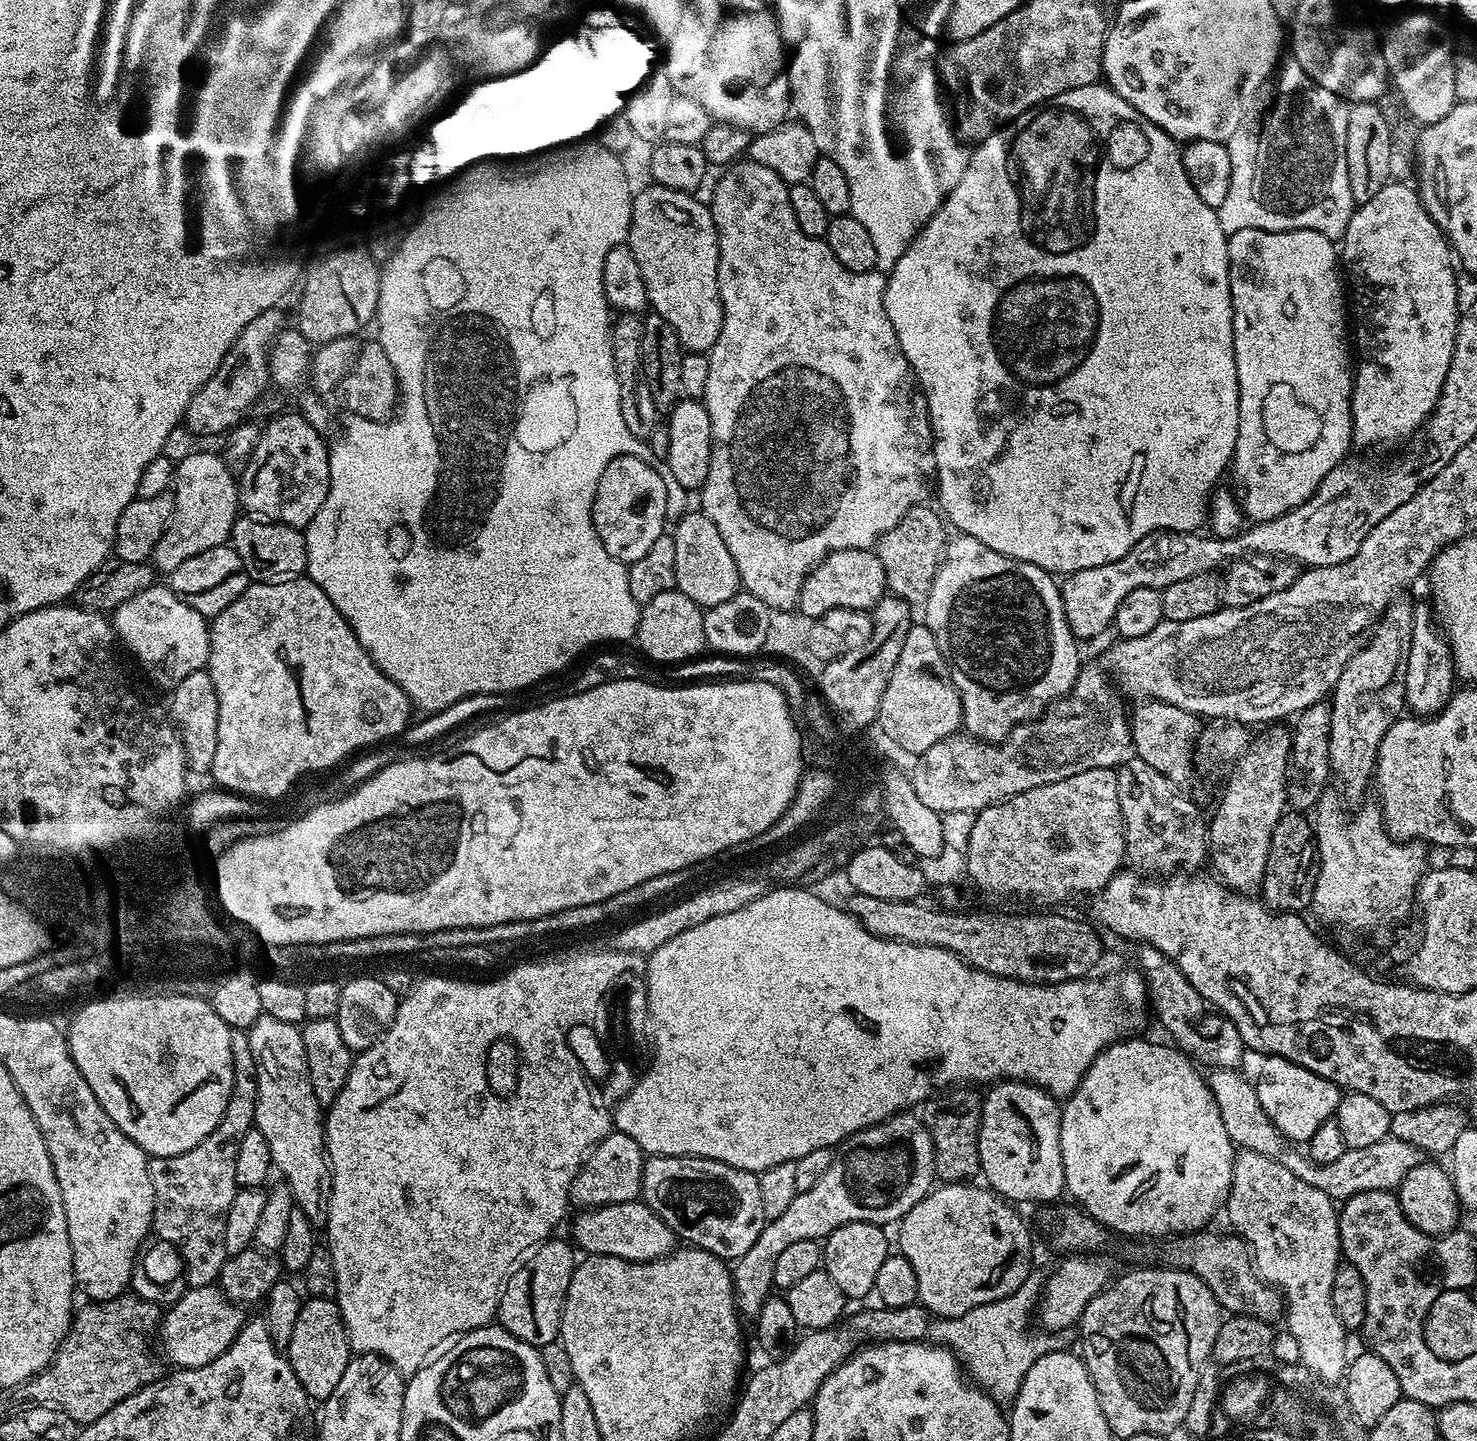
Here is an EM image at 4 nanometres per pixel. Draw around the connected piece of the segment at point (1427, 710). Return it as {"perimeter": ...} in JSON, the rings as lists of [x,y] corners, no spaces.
{"perimeter":[[[1417,607],[1412,614],[1412,637],[1410,654],[1406,662],[1404,691],[1407,711],[1422,717],[1437,716],[1445,708],[1458,680],[1456,669],[1452,666],[1452,648],[1448,645],[1443,631],[1434,623],[1433,613],[1425,608]]]}

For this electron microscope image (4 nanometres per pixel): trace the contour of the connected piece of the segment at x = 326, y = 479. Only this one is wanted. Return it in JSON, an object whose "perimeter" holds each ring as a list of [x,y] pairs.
{"perimeter":[[[299,411],[276,414],[263,425],[258,446],[254,454],[245,462],[238,476],[240,485],[240,506],[247,515],[257,520],[268,520],[272,524],[288,524],[292,528],[305,529],[322,510],[326,494],[330,490],[330,462],[328,461],[329,445],[324,445],[325,437]]]}

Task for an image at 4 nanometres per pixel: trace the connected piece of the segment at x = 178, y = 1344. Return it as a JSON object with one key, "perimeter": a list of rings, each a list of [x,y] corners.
{"perimeter":[[[219,1287],[188,1288],[163,1313],[158,1324],[158,1337],[164,1347],[163,1359],[169,1360],[177,1369],[206,1366],[206,1362],[214,1362],[218,1354],[222,1354],[234,1342],[240,1333],[240,1327],[246,1319],[245,1309],[239,1304],[231,1304],[220,1292]]]}

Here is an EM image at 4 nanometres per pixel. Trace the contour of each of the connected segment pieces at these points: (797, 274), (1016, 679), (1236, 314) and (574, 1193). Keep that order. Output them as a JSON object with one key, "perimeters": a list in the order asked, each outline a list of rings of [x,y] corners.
{"perimeters":[[[[744,158],[733,163],[725,172],[728,173],[717,182],[710,199],[712,221],[720,247],[718,290],[724,317],[718,342],[714,342],[711,352],[707,353],[710,374],[706,378],[702,402],[712,423],[712,461],[710,474],[699,493],[699,507],[708,515],[710,522],[718,526],[718,534],[722,534],[726,550],[730,550],[730,558],[734,558],[734,566],[738,566],[743,591],[758,598],[769,610],[792,610],[797,607],[805,576],[821,560],[838,550],[871,549],[880,536],[889,532],[911,508],[927,501],[924,499],[928,496],[928,487],[933,487],[936,475],[936,449],[928,417],[928,397],[920,391],[912,367],[906,362],[906,354],[902,354],[898,334],[894,334],[894,326],[890,326],[890,318],[886,314],[885,277],[876,270],[846,270],[846,266],[830,254],[830,246],[824,239],[802,234],[794,218],[794,209],[790,206],[789,185],[778,178],[770,166]]],[[[956,534],[953,537],[953,540],[951,537],[947,541],[942,553],[942,559],[936,566],[936,573],[930,586],[930,594],[922,605],[922,611],[924,611],[922,623],[930,630],[930,634],[934,634],[934,642],[938,642],[938,650],[942,650],[942,658],[948,667],[952,685],[956,687],[956,693],[960,695],[960,705],[964,711],[963,731],[978,740],[999,742],[1005,740],[1012,732],[1012,729],[1017,728],[1026,720],[1036,719],[1049,706],[1067,696],[1069,690],[1074,686],[1082,667],[1082,659],[1080,660],[1081,645],[1073,636],[1064,617],[1060,584],[1057,581],[1052,581],[1055,580],[1053,573],[1046,571],[1045,568],[1039,568],[1033,564],[1010,558],[1006,554],[998,554],[998,550],[990,550],[990,546],[978,542],[978,538],[973,536]]],[[[1247,228],[1231,233],[1228,237],[1228,273],[1230,274],[1230,294],[1232,295],[1232,317],[1234,318],[1234,358],[1238,370],[1238,390],[1240,391],[1240,421],[1236,449],[1232,455],[1231,471],[1236,471],[1238,499],[1249,521],[1273,520],[1306,502],[1330,474],[1345,459],[1352,443],[1352,382],[1354,379],[1354,356],[1350,351],[1350,320],[1346,315],[1346,284],[1342,279],[1342,268],[1338,263],[1338,248],[1314,230],[1290,230],[1271,232]]],[[[615,1130],[609,1132],[589,1151],[584,1163],[580,1165],[580,1173],[574,1178],[568,1191],[571,1207],[587,1210],[607,1204],[640,1200],[645,1159],[644,1149],[638,1146],[638,1142],[634,1142],[634,1138],[630,1138],[630,1134]]]]}

